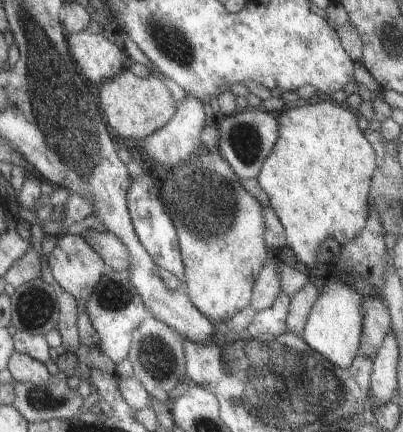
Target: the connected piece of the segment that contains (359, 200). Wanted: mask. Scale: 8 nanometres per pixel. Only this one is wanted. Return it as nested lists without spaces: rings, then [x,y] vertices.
[[[316,96],[314,99],[307,100],[304,105],[298,106],[297,108],[290,108],[288,110],[282,109],[275,112],[275,117],[279,126],[277,141],[270,149],[268,156],[264,159],[259,173],[255,178],[257,179],[262,192],[266,194],[269,206],[272,207],[272,210],[276,213],[280,224],[283,226],[286,246],[292,250],[299,263],[304,263],[305,265],[318,264],[318,262],[331,264],[341,247],[343,247],[347,242],[350,242],[353,238],[356,238],[356,235],[365,225],[368,213],[367,198],[369,195],[369,182],[375,167],[375,152],[372,150],[372,147],[366,140],[363,132],[360,131],[356,125],[356,113],[346,104],[341,104],[339,106],[328,97]]]

